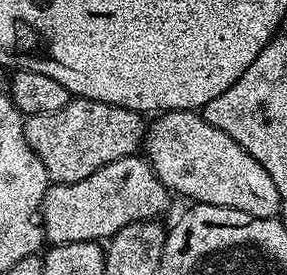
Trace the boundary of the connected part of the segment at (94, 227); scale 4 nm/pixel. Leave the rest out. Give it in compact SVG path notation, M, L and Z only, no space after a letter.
M134 154L127 158L119 158L119 162L107 162L95 174L70 184L50 183L47 194L41 203L41 225L45 228L45 238L50 245L70 244L71 242L108 241L123 226L136 220L157 220L169 208L171 193L164 182L155 174L144 155Z

